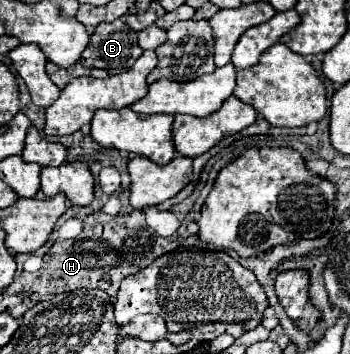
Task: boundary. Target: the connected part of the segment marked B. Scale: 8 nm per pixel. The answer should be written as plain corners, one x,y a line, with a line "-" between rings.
122,19
112,23
100,23
84,49
80,63
84,67
100,67
110,75
116,75
134,65
142,55
138,45
138,33
132,31

